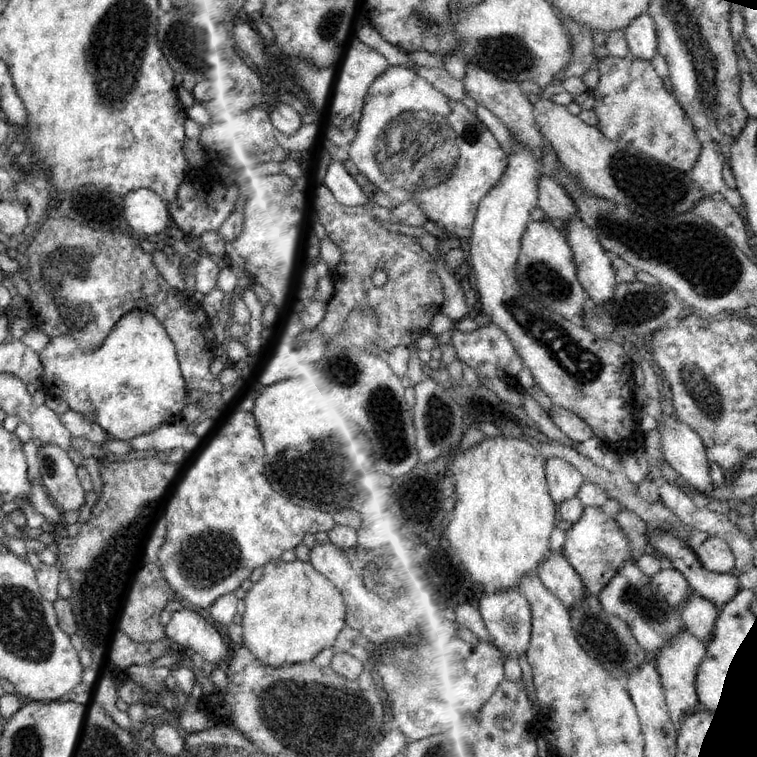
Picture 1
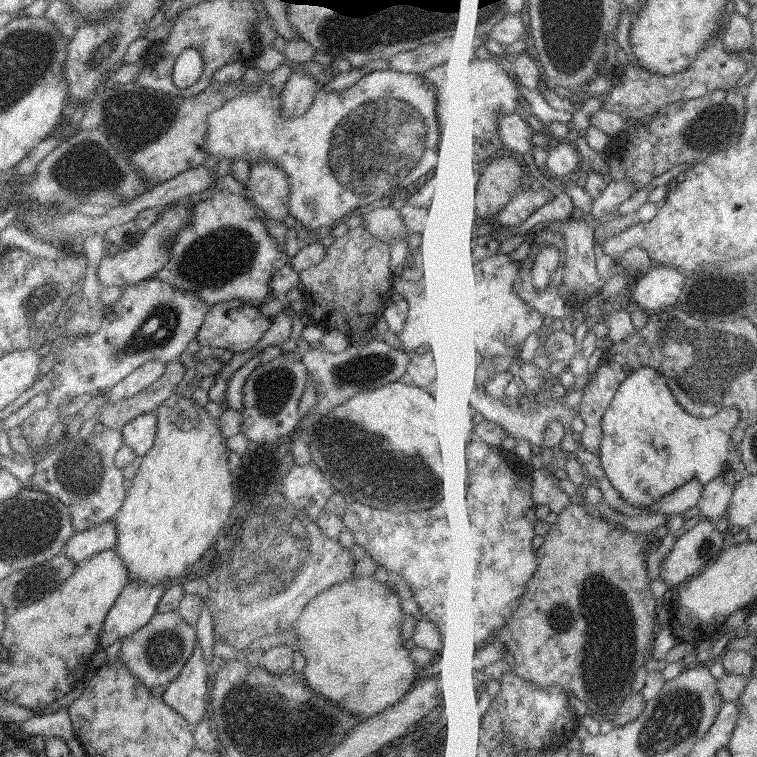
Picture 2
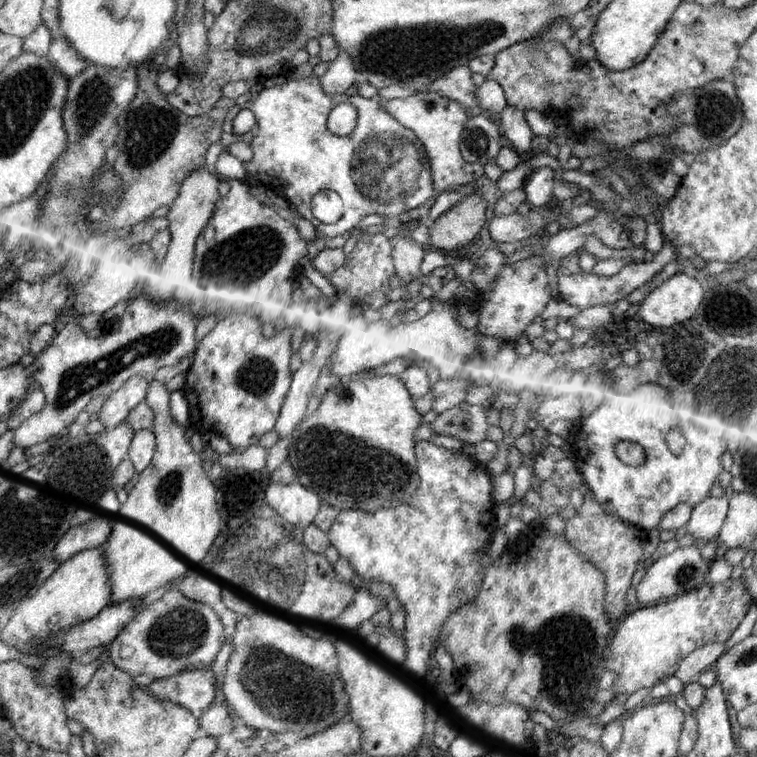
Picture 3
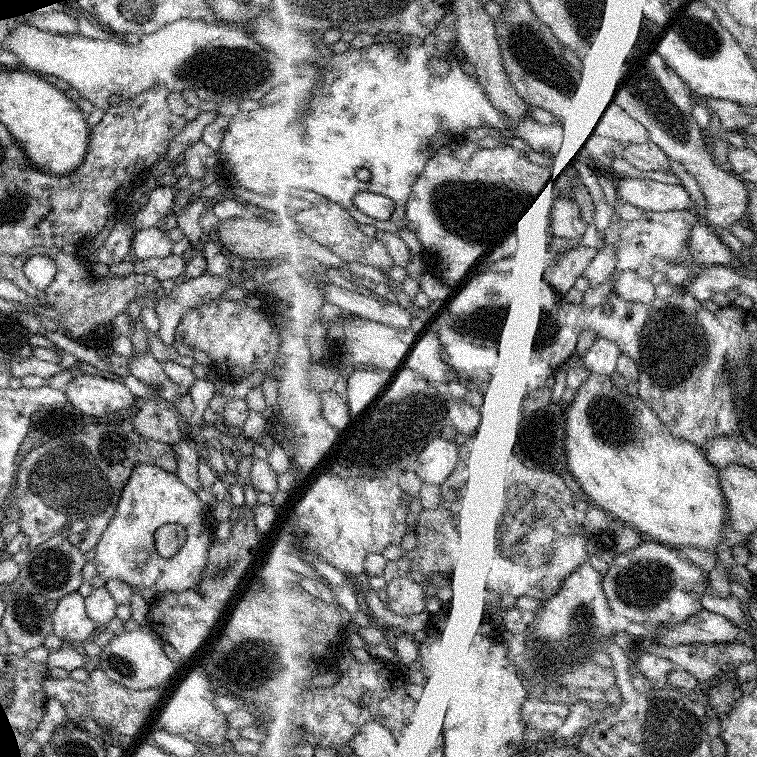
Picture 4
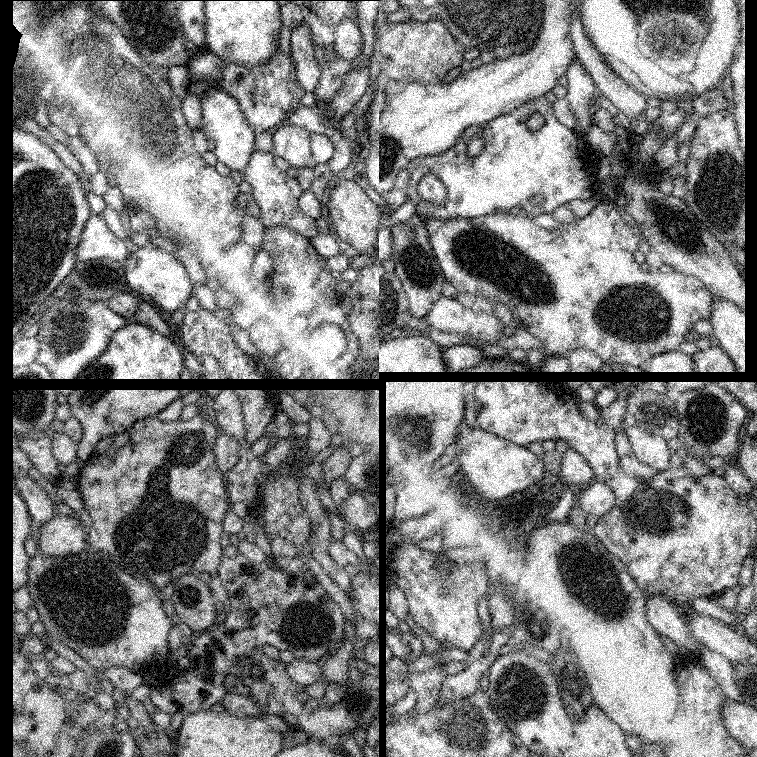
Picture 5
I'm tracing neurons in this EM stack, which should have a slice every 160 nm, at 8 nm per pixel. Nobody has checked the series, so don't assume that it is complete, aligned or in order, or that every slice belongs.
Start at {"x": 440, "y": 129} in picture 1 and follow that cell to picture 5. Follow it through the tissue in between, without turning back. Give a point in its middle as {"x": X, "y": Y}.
{"x": 555, "y": 163}

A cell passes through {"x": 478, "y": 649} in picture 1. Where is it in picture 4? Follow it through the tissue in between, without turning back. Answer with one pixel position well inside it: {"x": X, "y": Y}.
{"x": 657, "y": 585}

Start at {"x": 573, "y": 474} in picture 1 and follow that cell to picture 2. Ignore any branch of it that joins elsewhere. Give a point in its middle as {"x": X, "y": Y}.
{"x": 139, "y": 433}

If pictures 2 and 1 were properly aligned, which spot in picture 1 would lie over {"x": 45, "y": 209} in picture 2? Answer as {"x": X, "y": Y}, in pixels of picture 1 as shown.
{"x": 730, "y": 309}

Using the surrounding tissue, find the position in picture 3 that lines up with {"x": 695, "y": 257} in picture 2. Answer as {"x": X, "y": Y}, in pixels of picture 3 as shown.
{"x": 716, "y": 262}

